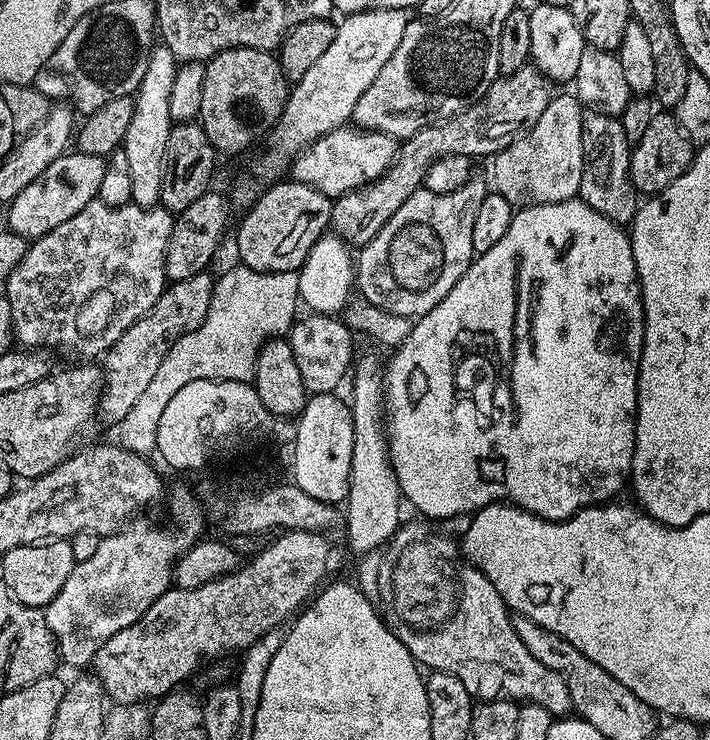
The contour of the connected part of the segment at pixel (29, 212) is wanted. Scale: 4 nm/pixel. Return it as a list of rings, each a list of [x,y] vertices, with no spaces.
[[[69,150],[60,156],[34,182],[17,194],[7,207],[8,224],[17,237],[28,236],[29,241],[50,234],[54,226],[62,226],[69,218],[74,218],[78,210],[82,210],[100,195],[105,157],[86,154],[79,150]]]

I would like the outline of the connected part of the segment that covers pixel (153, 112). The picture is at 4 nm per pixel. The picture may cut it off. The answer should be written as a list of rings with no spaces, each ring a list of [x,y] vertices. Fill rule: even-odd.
[[[153,47],[148,56],[146,74],[134,93],[134,118],[130,118],[130,127],[126,129],[122,150],[126,158],[130,158],[131,203],[143,208],[155,208],[160,204],[164,155],[168,152],[170,130],[174,123],[170,118],[170,89],[174,86],[174,72],[177,67],[178,61],[168,48]]]

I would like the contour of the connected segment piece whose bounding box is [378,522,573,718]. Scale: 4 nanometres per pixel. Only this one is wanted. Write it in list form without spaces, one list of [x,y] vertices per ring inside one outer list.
[[[401,523],[396,535],[383,549],[378,574],[378,599],[382,619],[391,632],[408,647],[417,665],[428,670],[454,674],[458,682],[462,682],[462,686],[470,690],[473,698],[494,700],[505,696],[513,702],[546,706],[546,710],[554,718],[571,713],[572,699],[566,682],[554,670],[538,662],[538,658],[534,658],[530,650],[526,650],[522,638],[518,638],[512,625],[510,609],[498,590],[494,590],[490,578],[486,578],[486,574],[482,574],[479,568],[464,559],[461,545],[457,541],[455,544],[450,537],[432,532],[431,523],[420,523],[424,524]]]

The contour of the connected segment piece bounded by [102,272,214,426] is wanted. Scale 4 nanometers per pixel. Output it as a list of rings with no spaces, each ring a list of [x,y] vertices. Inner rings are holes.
[[[200,272],[194,278],[171,281],[151,310],[134,322],[134,326],[130,326],[130,330],[126,330],[103,357],[102,416],[104,412],[106,423],[116,426],[132,416],[134,402],[138,402],[144,393],[158,366],[162,366],[162,358],[166,358],[170,346],[179,336],[195,332],[204,321],[210,310],[214,287],[213,277],[212,280],[210,277],[208,272]]]

